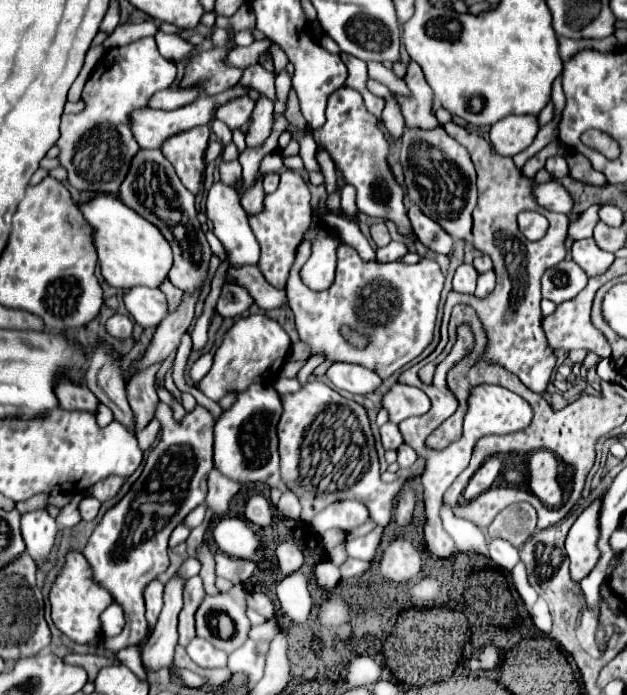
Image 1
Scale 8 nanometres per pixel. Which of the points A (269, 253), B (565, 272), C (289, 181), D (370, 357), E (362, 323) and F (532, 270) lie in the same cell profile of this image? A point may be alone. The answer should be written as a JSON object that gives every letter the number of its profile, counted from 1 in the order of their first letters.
{"A":1,"B":2,"C":1,"D":3,"E":3,"F":4}

